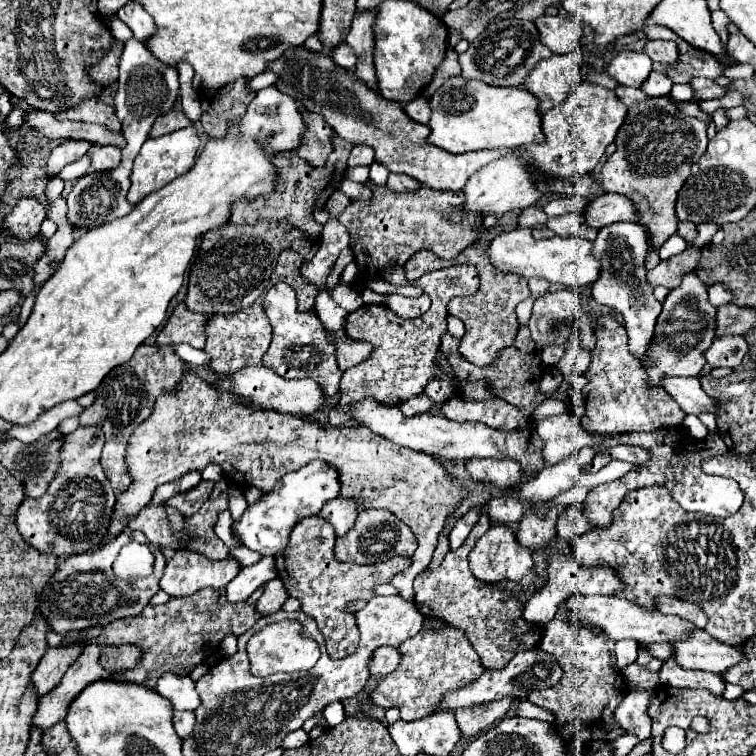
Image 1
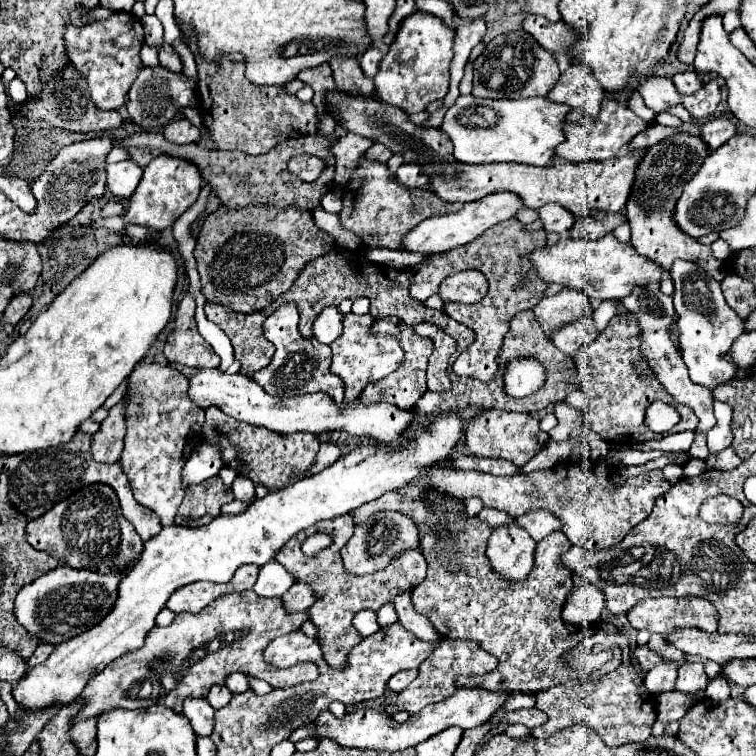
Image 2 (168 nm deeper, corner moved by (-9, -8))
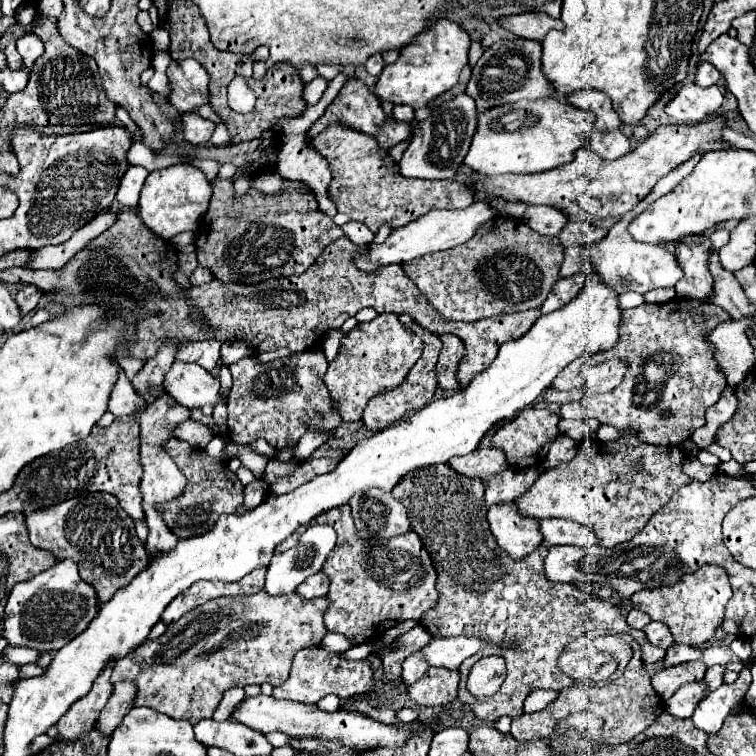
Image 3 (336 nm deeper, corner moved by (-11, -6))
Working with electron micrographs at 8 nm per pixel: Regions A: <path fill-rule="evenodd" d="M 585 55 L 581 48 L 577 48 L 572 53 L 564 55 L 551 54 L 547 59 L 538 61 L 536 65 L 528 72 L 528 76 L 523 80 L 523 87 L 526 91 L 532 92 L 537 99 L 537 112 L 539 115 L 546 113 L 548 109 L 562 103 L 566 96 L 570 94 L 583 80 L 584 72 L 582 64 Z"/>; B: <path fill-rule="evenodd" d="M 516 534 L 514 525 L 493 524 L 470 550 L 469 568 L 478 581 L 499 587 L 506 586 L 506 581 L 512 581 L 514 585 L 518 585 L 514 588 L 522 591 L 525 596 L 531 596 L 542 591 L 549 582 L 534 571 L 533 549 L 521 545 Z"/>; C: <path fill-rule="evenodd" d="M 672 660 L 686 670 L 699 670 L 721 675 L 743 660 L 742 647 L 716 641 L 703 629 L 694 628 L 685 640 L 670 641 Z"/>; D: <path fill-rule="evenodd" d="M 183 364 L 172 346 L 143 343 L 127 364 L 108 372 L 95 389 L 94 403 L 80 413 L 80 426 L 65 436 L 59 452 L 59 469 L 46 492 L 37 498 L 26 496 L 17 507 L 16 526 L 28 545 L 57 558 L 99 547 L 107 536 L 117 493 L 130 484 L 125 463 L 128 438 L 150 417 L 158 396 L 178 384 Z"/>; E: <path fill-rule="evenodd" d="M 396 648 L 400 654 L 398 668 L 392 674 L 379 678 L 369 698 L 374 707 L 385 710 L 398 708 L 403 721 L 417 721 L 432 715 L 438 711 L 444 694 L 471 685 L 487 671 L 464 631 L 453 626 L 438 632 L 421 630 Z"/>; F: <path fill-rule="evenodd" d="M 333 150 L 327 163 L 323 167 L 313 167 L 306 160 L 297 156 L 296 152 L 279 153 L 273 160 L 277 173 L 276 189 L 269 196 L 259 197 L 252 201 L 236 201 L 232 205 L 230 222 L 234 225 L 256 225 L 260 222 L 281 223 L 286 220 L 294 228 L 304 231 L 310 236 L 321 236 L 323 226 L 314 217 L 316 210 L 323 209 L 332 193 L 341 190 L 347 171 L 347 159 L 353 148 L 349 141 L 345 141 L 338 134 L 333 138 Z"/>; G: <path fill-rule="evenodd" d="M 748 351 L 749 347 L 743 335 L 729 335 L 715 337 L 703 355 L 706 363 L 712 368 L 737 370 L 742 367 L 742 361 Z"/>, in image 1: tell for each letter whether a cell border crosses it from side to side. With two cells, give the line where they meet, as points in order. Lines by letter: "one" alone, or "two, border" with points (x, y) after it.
A: one
B: one
C: one
D: two, border (80, 426), (96, 424), (101, 429), (104, 442), (100, 452), (100, 466), (116, 493)
E: one
F: one
G: one

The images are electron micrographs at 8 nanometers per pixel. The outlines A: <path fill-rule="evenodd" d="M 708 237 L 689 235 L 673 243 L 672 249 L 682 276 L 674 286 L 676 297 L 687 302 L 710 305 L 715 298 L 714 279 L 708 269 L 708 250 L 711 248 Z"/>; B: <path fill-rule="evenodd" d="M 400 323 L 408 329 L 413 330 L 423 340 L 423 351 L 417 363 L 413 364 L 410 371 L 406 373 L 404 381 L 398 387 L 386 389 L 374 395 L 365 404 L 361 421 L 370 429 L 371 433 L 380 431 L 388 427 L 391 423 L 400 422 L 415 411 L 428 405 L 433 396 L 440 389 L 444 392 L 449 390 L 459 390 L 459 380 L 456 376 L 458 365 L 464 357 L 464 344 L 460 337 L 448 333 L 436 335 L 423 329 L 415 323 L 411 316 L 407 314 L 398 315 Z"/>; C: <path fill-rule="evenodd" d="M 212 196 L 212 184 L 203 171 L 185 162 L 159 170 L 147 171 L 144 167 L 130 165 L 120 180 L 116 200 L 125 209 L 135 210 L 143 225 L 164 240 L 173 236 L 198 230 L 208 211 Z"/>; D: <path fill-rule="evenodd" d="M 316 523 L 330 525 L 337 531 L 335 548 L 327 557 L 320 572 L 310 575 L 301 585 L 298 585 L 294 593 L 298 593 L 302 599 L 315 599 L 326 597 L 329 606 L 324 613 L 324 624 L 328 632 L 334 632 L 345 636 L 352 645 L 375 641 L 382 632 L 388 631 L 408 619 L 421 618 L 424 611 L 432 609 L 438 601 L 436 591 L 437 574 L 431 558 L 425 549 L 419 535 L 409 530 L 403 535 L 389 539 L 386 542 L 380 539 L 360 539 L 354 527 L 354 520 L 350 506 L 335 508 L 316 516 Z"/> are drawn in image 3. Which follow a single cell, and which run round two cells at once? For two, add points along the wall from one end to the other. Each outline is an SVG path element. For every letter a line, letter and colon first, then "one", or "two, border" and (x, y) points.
A: one
B: two, border (438, 335), (441, 348), (435, 363), (434, 372), (439, 388)
C: two, border (150, 171), (139, 191), (135, 209)
D: two, border (320, 572), (322, 571), (329, 580), (326, 596)

